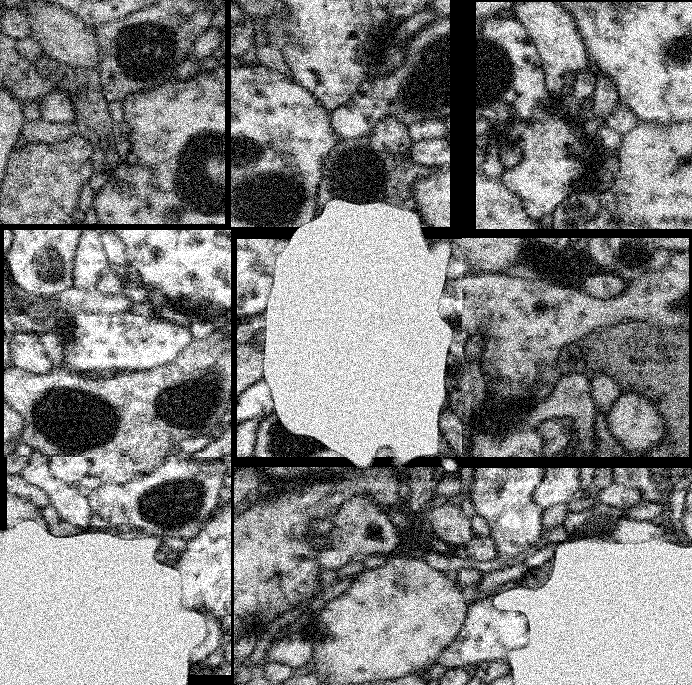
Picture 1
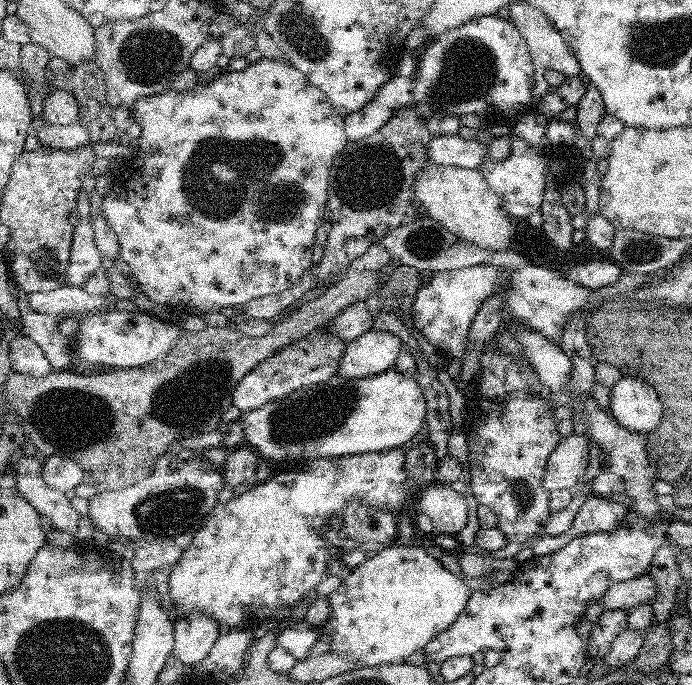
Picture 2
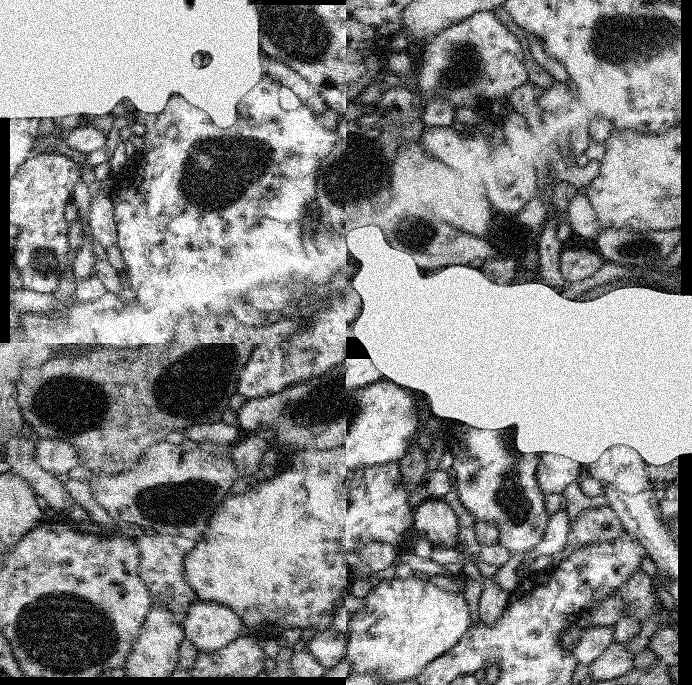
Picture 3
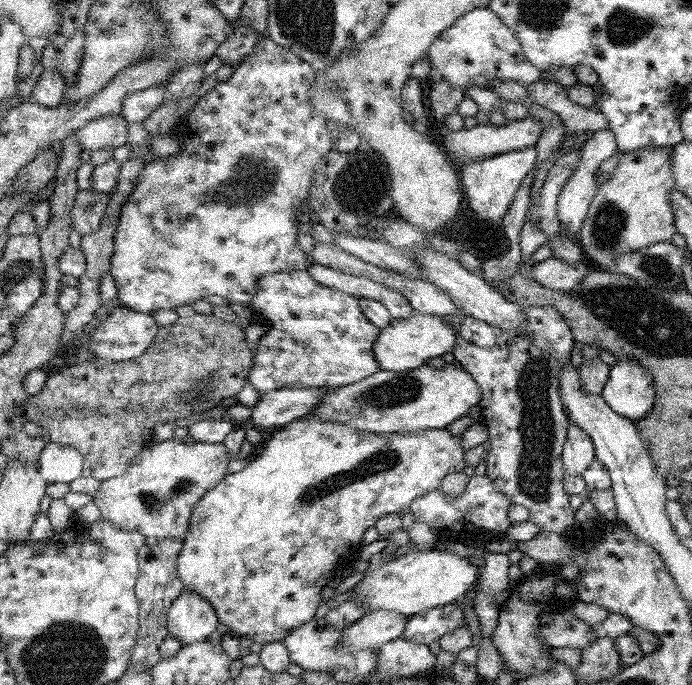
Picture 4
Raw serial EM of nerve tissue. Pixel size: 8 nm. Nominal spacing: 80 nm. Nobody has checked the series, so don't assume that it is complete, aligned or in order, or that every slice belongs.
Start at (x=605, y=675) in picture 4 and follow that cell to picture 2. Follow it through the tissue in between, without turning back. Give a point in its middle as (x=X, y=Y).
(x=624, y=649)

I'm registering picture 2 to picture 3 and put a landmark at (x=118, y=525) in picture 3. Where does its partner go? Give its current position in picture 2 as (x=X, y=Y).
(x=117, y=540)

